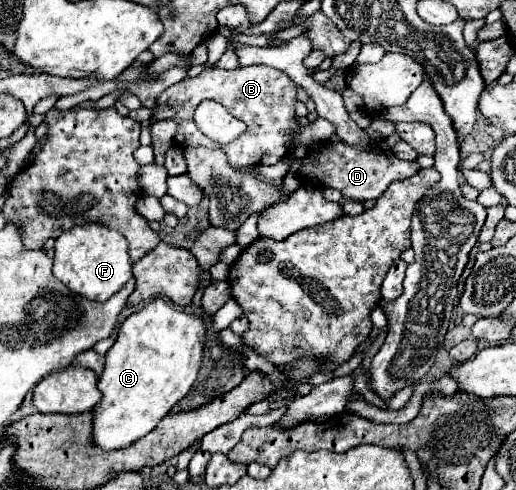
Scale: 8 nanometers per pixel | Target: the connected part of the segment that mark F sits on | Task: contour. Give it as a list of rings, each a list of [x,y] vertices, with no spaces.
[[[84,224],[62,232],[54,246],[54,276],[72,292],[104,302],[114,296],[132,278],[132,260],[128,256],[126,238],[104,224]]]

